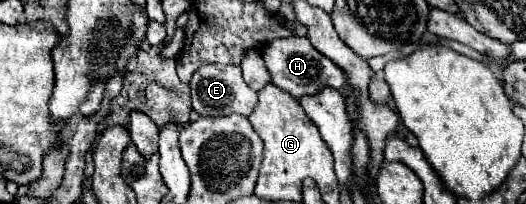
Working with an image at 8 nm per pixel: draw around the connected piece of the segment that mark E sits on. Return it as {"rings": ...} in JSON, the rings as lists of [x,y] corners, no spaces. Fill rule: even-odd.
{"rings":[[[204,64],[202,68],[198,68],[198,72],[194,72],[190,80],[190,88],[192,88],[192,108],[200,116],[226,116],[232,112],[248,116],[258,102],[256,92],[242,78],[240,66],[234,66],[234,64],[230,66]]]}

